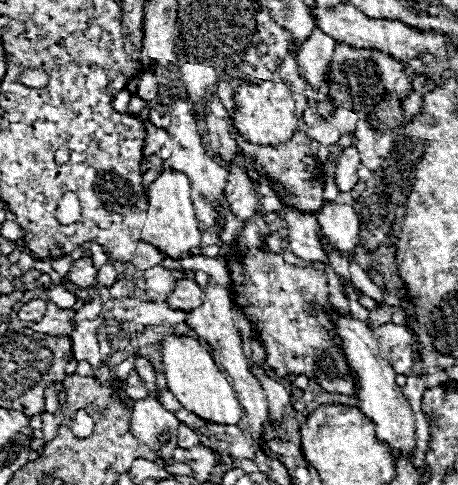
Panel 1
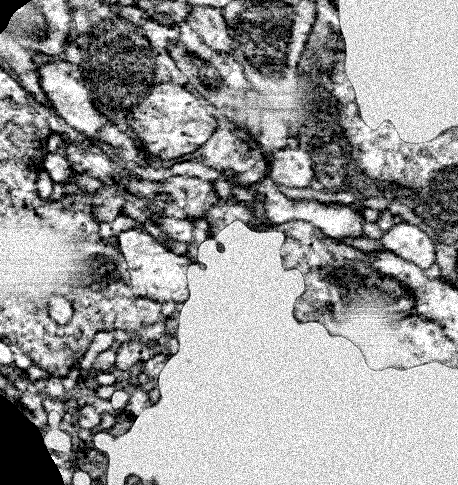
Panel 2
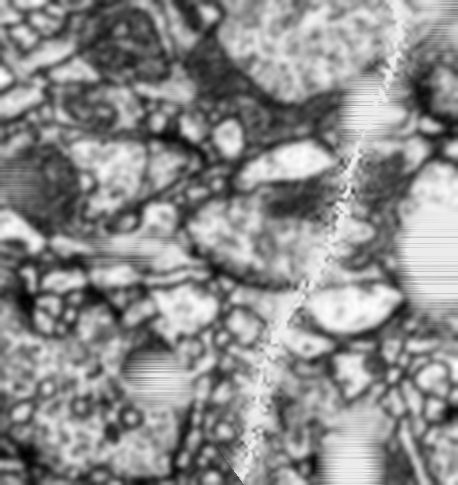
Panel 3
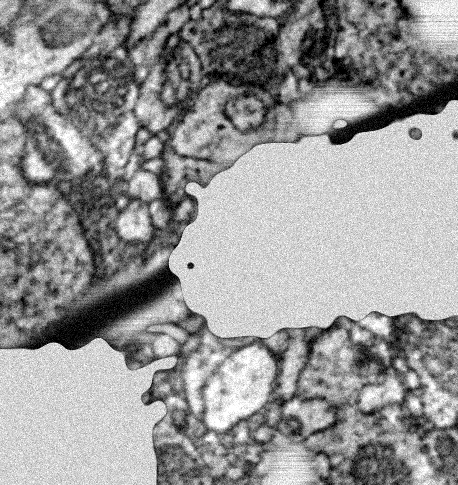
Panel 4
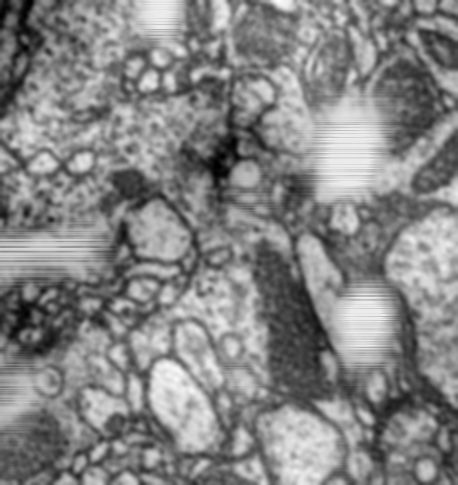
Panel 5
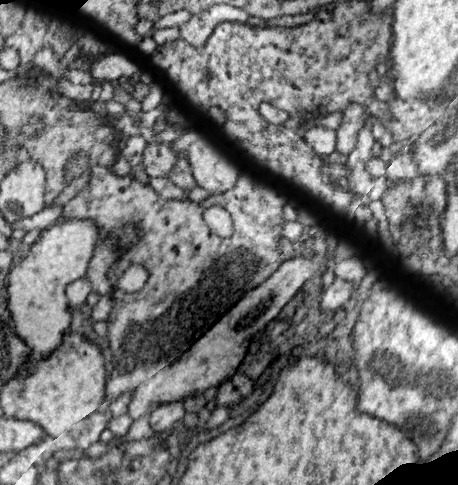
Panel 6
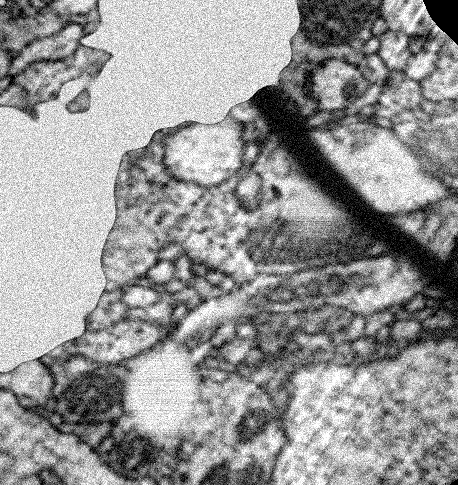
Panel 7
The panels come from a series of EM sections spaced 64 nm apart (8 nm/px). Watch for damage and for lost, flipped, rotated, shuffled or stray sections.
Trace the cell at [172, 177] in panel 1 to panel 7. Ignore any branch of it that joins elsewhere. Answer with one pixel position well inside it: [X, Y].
[206, 151]

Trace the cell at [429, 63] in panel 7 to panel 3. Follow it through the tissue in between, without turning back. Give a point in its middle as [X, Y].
[433, 378]

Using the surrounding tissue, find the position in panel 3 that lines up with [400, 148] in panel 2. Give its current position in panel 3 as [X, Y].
[308, 69]

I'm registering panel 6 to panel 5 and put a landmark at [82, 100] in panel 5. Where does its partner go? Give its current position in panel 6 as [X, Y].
[276, 91]

